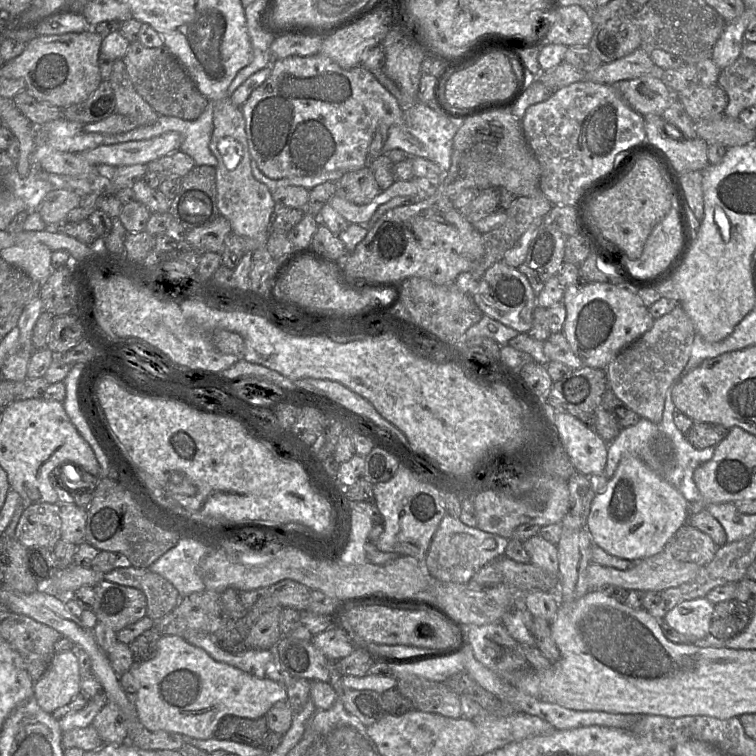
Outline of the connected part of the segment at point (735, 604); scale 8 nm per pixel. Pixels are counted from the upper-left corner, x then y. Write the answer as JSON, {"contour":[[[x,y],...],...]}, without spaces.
{"contour":[[[736,599],[726,600],[714,605],[709,632],[719,640],[727,640],[744,631],[751,619],[752,609]]]}

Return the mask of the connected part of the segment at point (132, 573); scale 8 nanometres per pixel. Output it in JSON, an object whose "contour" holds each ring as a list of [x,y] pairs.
{"contour":[[[117,568],[105,573],[104,579],[142,591],[147,600],[146,616],[152,620],[163,618],[181,601],[177,589],[167,579],[148,568]]]}

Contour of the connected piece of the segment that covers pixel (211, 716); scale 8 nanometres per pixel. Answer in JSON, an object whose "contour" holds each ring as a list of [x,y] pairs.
{"contour":[[[162,635],[157,641],[154,656],[143,662],[135,662],[128,672],[131,672],[136,683],[133,701],[138,720],[149,731],[166,731],[183,737],[206,740],[214,736],[217,724],[226,715],[257,719],[264,717],[277,702],[287,701],[284,685],[216,661],[205,650],[177,635]]]}

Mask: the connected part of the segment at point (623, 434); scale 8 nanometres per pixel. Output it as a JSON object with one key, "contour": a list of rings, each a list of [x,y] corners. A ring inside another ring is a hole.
{"contour":[[[671,385],[667,390],[660,423],[653,423],[646,418],[640,418],[636,424],[621,429],[619,435],[612,442],[607,442],[608,456],[603,474],[610,480],[624,456],[638,457],[661,478],[674,486],[689,503],[702,501],[693,474],[697,467],[713,457],[716,446],[705,449],[695,448],[675,425],[673,414],[676,408],[672,400],[673,388],[674,386]]]}

